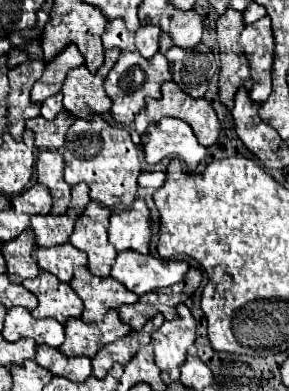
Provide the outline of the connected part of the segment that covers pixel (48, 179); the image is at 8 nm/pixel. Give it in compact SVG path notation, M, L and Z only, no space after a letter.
M40 151L36 159L36 181L48 187L52 195L50 215L60 215L66 211L66 199L70 199L70 187L62 179L62 155L60 151Z

